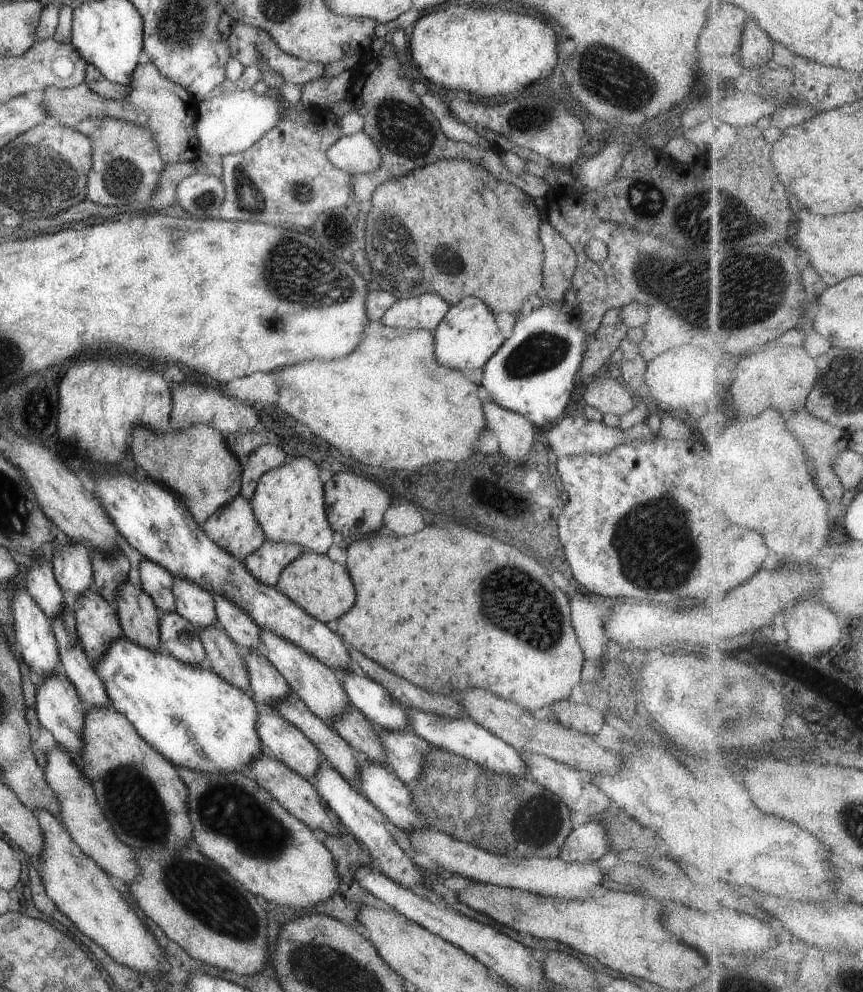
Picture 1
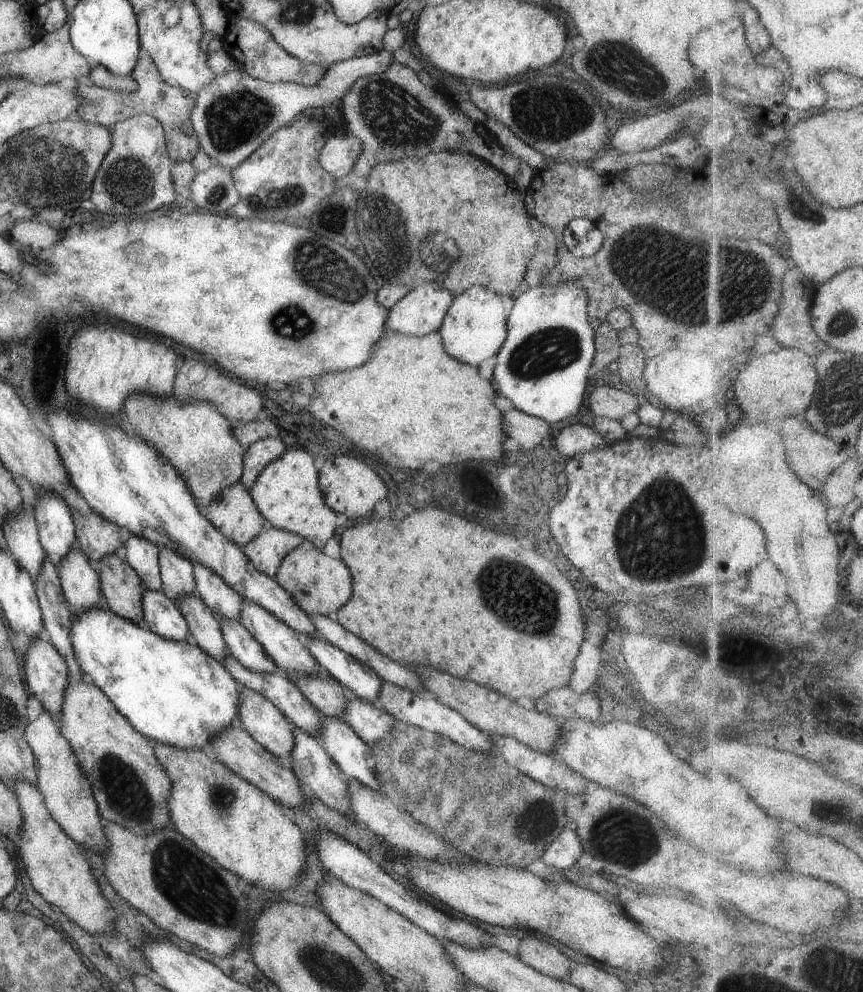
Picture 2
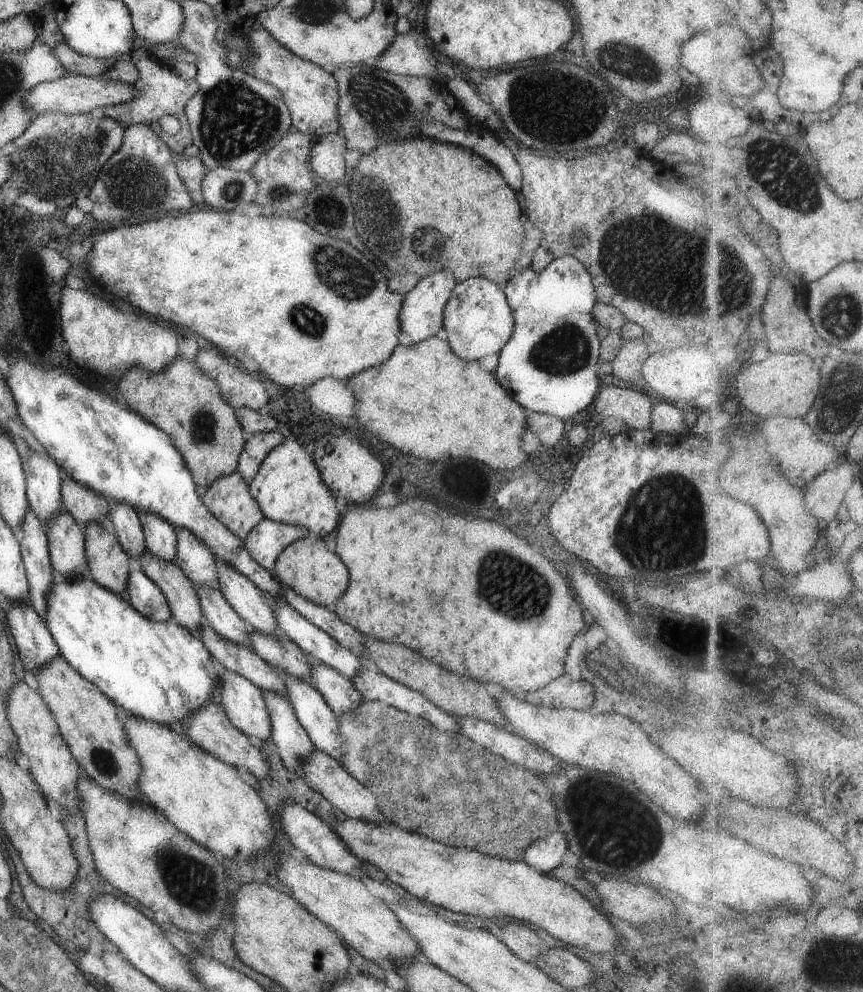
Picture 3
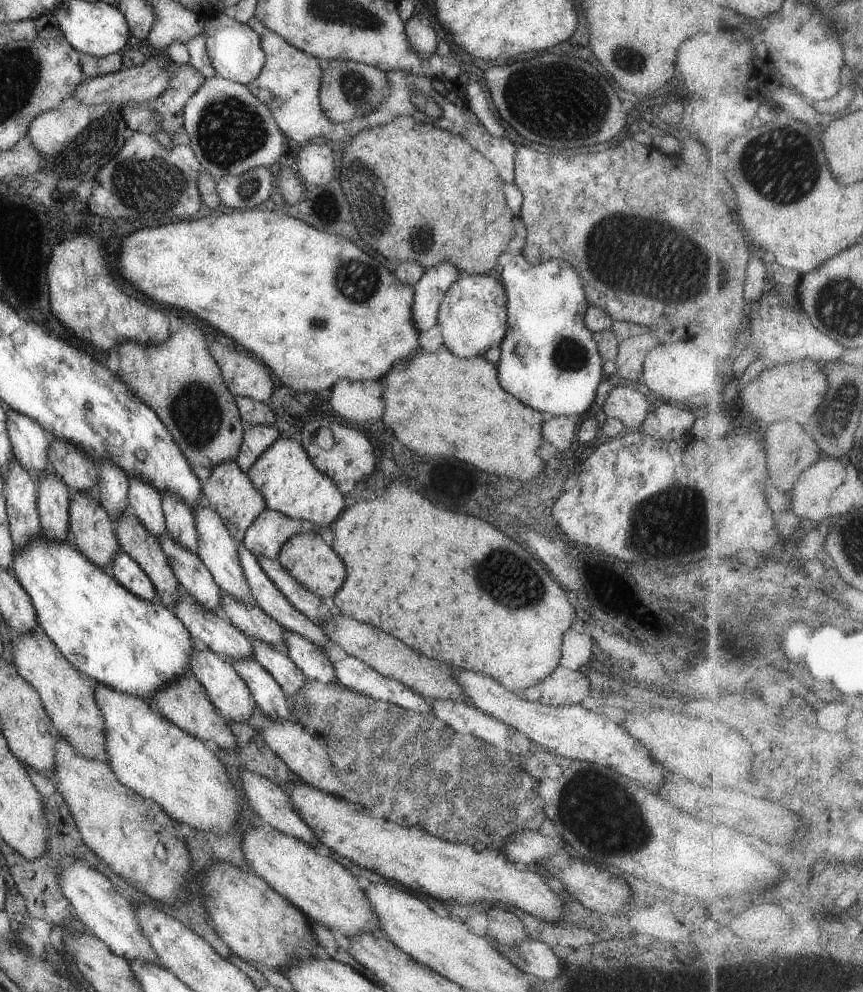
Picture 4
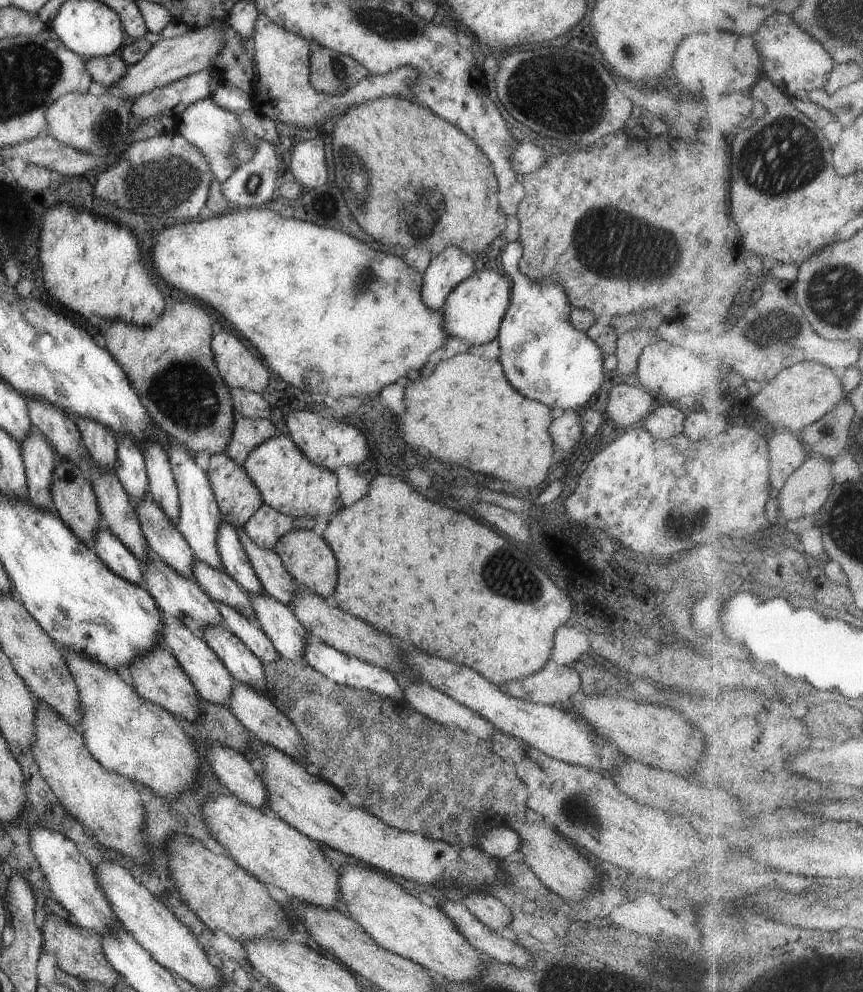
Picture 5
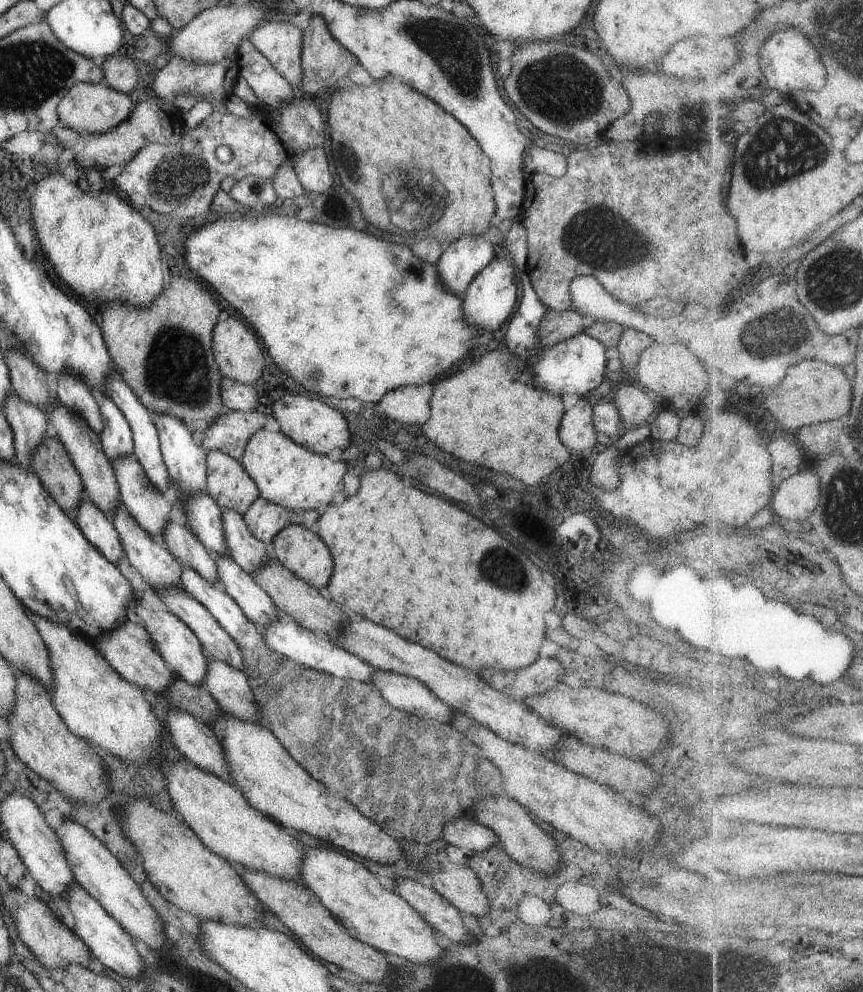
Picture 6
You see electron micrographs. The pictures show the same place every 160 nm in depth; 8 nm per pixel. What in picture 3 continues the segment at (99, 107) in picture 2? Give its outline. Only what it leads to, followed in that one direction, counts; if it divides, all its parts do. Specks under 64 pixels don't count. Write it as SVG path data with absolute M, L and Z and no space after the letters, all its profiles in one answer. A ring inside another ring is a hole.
M141 56L141 58L137 58L133 64L138 72L136 78L138 93L128 101L116 105L104 106L102 108L104 116L117 121L123 128L137 123L146 124L148 127L151 127L152 131L155 131L155 134L167 145L167 148L172 150L175 156L181 156L181 152L192 144L190 124L184 115L184 106L187 100L199 92L199 83L195 78L182 79L175 76L167 64L158 61L153 56ZM166 114L174 116L180 122L179 132L172 136L167 135L167 133L159 127L159 118Z

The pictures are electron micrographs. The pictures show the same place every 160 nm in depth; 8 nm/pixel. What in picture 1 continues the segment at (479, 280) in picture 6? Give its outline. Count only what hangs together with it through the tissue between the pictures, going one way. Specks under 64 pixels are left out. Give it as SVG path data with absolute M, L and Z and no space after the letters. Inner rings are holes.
M472 296L451 305L432 331L432 349L437 364L461 372L480 369L504 340L495 325L494 317L483 301Z

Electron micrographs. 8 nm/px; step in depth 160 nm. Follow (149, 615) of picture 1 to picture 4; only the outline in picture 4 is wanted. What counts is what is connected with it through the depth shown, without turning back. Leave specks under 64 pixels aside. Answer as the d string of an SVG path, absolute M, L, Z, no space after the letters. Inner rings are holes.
M74 492L71 495L68 508L68 534L71 538L71 546L74 546L88 561L103 568L103 570L109 570L112 558L121 552L116 537L115 524L96 501L94 495L87 494L87 492Z

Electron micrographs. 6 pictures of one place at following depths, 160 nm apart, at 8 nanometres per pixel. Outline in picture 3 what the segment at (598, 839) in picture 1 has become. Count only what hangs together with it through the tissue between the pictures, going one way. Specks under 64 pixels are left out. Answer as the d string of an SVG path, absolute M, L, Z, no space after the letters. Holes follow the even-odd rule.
M557 830L531 842L522 854L522 861L545 874L560 865L567 848L564 834Z

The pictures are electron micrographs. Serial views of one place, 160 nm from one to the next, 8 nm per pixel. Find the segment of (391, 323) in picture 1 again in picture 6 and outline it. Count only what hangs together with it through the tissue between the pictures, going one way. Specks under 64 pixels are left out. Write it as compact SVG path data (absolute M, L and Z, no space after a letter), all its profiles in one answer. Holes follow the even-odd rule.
M463 235L444 245L434 264L436 276L450 293L460 296L468 282L499 252L484 236Z

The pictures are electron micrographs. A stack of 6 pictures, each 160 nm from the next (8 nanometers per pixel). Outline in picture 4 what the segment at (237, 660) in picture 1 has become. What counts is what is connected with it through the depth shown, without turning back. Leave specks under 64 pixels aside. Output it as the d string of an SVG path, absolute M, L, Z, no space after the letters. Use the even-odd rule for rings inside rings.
M125 510L122 515L113 521L113 524L115 524L116 537L118 538L121 552L127 554L147 575L156 591L156 601L161 602L167 608L173 606L181 588L177 578L175 578L175 575L170 570L167 557L164 555L158 540L150 532L147 532L143 526L138 524L138 520L129 510Z

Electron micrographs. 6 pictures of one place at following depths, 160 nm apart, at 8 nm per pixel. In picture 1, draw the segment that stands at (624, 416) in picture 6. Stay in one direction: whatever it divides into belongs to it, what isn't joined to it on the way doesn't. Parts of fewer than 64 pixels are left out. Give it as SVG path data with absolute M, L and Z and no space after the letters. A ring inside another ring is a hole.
M596 375L582 395L587 407L602 414L624 415L634 406L630 389L608 375Z

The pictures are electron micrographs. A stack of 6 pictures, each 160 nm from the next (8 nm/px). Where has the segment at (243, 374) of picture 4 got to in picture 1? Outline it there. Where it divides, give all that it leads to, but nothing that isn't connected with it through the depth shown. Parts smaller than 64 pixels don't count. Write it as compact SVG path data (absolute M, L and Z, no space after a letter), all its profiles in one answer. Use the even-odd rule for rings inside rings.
M183 382L171 388L171 412L168 420L168 431L207 425L218 430L222 435L240 435L251 430L257 424L257 412L251 404L244 404L236 398L226 397L215 388L205 388L198 383Z

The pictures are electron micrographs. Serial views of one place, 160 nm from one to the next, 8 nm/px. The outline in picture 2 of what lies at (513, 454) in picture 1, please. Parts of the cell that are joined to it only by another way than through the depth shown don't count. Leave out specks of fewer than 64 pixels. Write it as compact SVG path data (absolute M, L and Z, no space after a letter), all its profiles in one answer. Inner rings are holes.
M510 409L502 413L503 430L507 436L517 440L517 444L523 450L531 450L531 446L537 446L546 442L548 425L544 420L525 414L517 409Z

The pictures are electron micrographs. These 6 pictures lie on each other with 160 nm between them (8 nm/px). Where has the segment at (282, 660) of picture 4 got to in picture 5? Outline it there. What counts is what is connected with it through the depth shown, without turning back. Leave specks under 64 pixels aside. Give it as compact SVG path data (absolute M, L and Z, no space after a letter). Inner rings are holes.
M214 602L222 616L222 628L234 634L262 662L269 665L279 656L271 641L255 623L223 603Z

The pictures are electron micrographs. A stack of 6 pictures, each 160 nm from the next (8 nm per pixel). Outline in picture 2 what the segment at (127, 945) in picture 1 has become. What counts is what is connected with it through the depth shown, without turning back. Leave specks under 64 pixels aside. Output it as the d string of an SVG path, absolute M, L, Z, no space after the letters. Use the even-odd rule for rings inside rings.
M15 781L9 786L16 794L18 807L22 814L19 836L15 841L32 887L39 893L40 897L43 897L49 904L67 915L67 918L70 918L81 930L91 934L109 934L111 932L111 919L107 918L109 912L111 912L109 902L103 898L102 890L99 888L94 874L90 871L86 858L79 851L79 846L63 832L63 829L47 812L42 794L38 792L37 787L29 785L25 781Z

